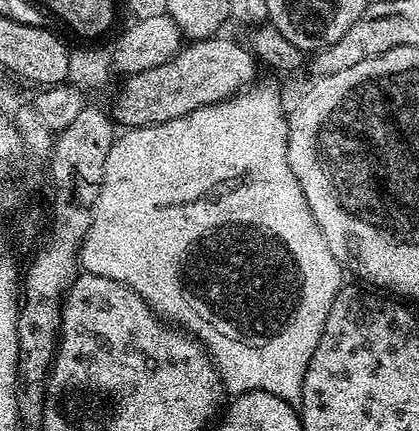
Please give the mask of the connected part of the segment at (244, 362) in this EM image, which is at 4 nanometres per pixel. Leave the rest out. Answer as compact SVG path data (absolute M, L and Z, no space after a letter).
M250 84L225 101L199 107L179 119L145 125L141 129L129 129L114 140L107 155L101 189L92 208L90 229L82 244L80 268L91 275L115 279L115 283L123 283L128 289L134 289L161 321L180 327L189 337L200 342L217 376L221 378L226 394L240 395L262 389L279 399L297 403L301 399L307 363L311 361L311 355L319 343L319 335L323 333L323 323L327 323L327 311L331 309L337 292L343 288L343 266L335 259L335 255L331 255L331 247L327 247L327 239L323 239L323 231L319 223L315 223L315 215L311 215L303 187L299 187L299 179L295 179L295 171L289 161L287 105L285 109L281 93L275 86L257 84Z

